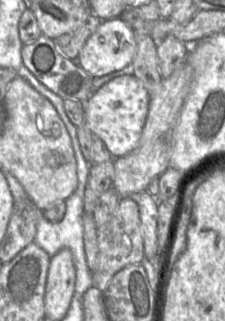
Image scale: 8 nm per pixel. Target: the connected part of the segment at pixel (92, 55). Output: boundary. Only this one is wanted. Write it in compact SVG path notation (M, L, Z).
M120 17L103 20L79 52L80 66L93 78L119 71L133 61L138 35Z

